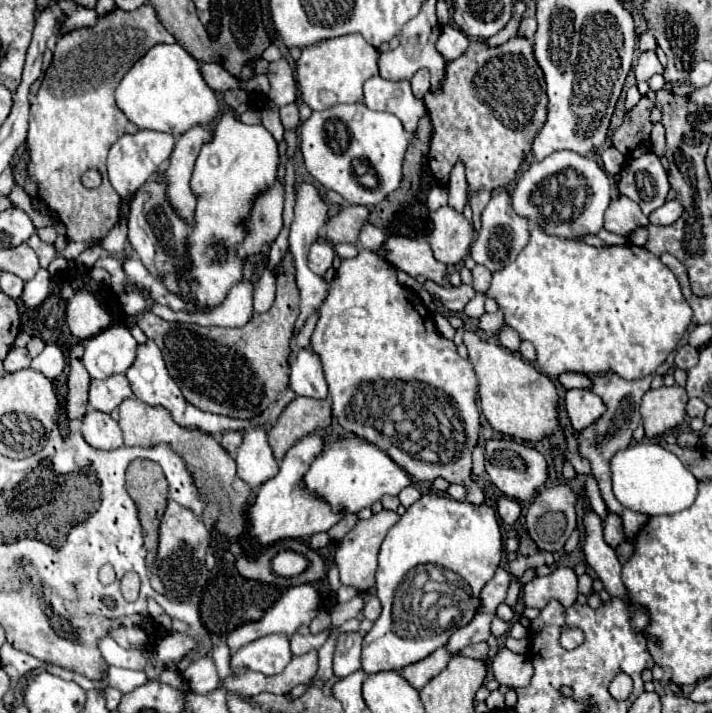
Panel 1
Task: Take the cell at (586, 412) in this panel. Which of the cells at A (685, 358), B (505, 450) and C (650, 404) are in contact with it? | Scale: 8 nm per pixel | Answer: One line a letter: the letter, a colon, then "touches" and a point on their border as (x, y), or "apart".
A: apart
B: apart
C: apart

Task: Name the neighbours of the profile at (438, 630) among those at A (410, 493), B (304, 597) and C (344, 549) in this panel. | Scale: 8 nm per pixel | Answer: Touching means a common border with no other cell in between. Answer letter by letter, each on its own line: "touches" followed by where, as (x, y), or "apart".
A: touches (414, 502)
B: apart
C: touches (379, 550)

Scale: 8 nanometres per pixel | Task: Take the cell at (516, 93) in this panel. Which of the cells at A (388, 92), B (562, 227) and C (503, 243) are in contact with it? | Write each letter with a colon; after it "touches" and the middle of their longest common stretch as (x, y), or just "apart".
A: touches (425, 106)
B: touches (519, 176)
C: touches (481, 213)

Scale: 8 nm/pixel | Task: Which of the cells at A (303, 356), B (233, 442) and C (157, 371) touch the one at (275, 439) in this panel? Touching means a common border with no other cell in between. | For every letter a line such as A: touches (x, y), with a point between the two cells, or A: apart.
A: touches (312, 396)
B: apart
C: apart

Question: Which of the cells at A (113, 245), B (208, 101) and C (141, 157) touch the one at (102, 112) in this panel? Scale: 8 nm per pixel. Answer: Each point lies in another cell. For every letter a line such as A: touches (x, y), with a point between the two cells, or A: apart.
A: touches (107, 232)
B: touches (125, 74)
C: touches (107, 173)

